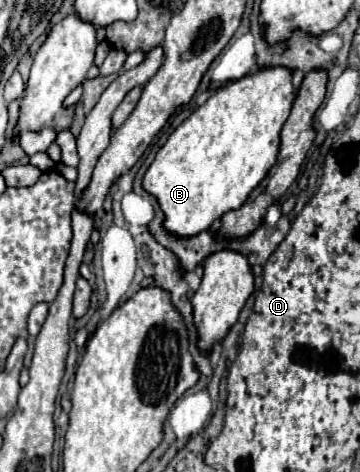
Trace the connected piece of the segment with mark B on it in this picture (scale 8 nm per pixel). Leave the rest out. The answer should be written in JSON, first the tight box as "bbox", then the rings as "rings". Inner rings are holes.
{"bbox":[143,69,295,239],"rings":[[[259,69],[239,81],[219,87],[213,97],[197,107],[191,117],[169,135],[167,143],[157,151],[155,161],[143,177],[143,189],[157,199],[165,215],[163,227],[169,233],[177,235],[179,239],[195,237],[197,233],[207,231],[227,211],[239,209],[249,199],[251,191],[263,181],[263,177],[277,161],[279,133],[291,113],[295,99],[293,91],[293,73],[289,69]]]}

